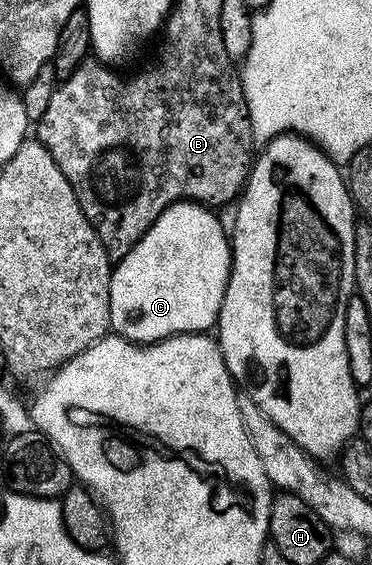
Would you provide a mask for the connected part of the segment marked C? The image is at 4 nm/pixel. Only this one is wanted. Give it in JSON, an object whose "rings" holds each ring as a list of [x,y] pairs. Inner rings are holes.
{"rings":[[[189,199],[172,203],[127,254],[117,260],[110,285],[109,326],[119,338],[133,343],[153,343],[171,335],[206,333],[219,322],[232,255],[230,239],[222,232],[218,218],[211,208]]]}

